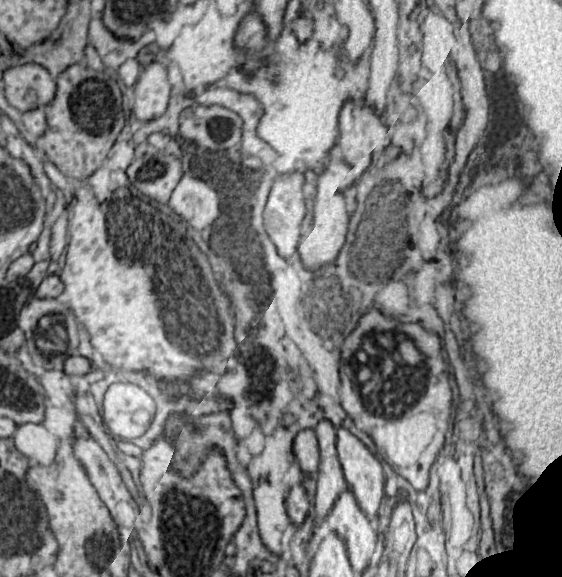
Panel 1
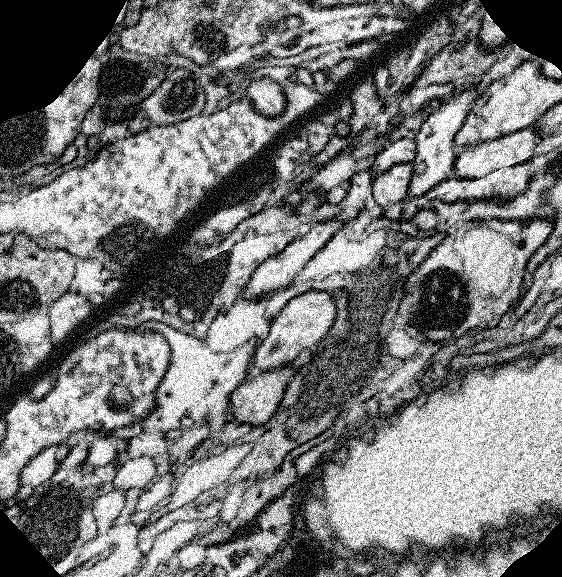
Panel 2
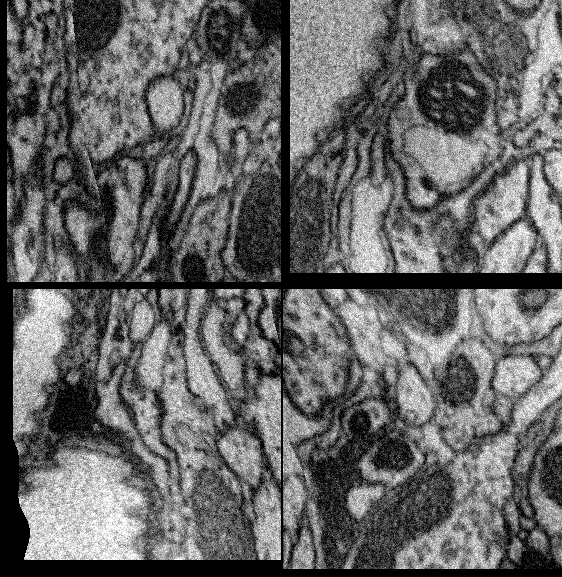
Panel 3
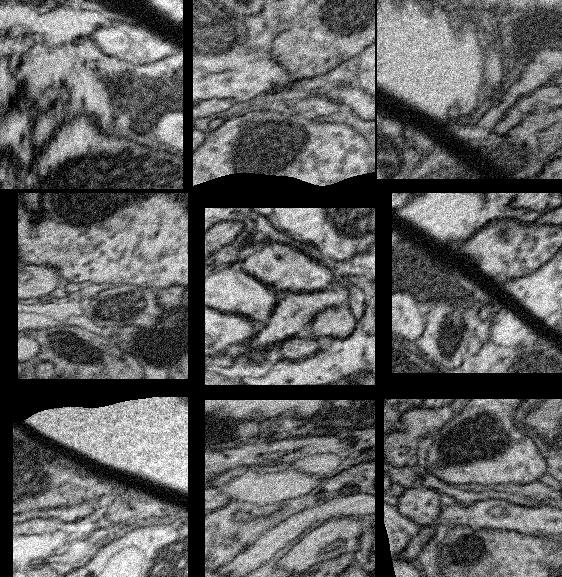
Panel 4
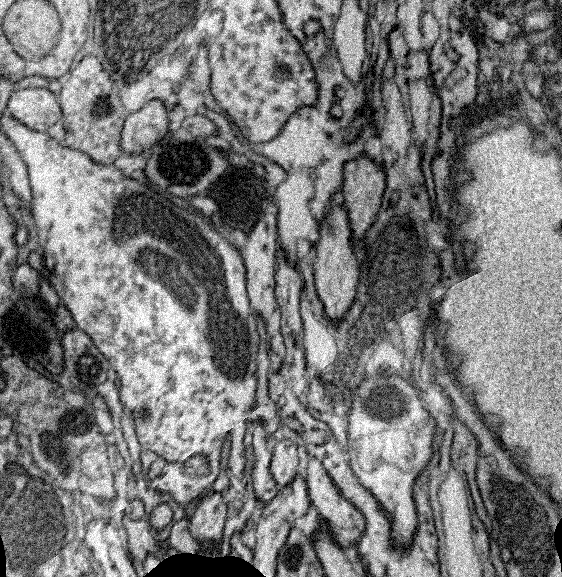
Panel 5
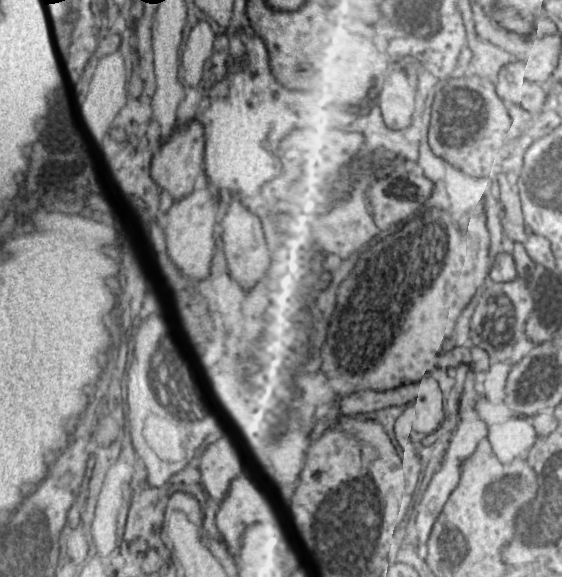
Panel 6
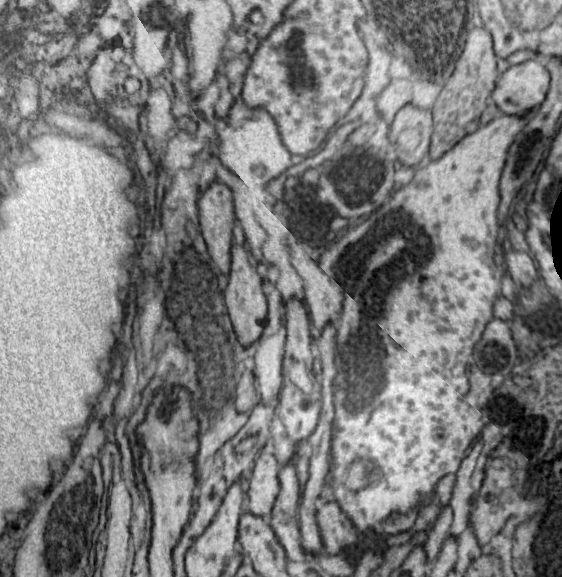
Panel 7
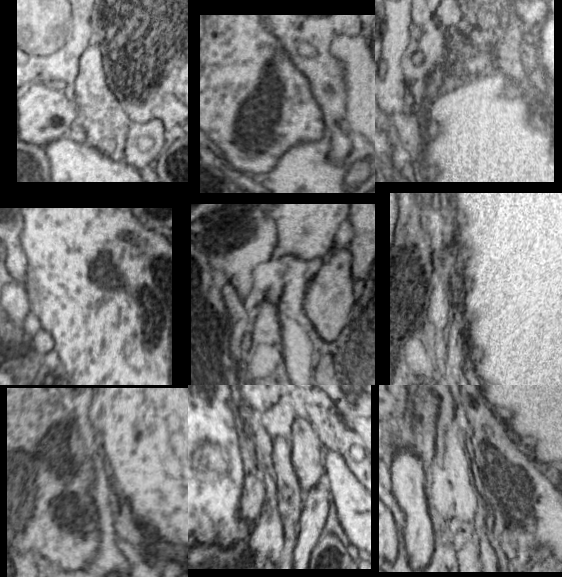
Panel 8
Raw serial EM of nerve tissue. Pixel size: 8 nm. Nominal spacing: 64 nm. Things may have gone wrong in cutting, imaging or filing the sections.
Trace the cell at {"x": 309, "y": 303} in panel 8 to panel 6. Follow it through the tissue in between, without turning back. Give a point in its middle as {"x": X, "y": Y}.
{"x": 191, "y": 222}

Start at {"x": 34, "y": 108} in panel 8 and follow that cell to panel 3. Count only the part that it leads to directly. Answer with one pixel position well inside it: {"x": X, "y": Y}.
{"x": 515, "y": 376}

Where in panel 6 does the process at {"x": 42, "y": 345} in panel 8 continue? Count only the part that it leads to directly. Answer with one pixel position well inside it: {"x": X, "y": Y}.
{"x": 503, "y": 271}

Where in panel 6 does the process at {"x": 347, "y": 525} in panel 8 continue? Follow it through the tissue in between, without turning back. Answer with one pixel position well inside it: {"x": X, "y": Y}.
{"x": 224, "y": 461}

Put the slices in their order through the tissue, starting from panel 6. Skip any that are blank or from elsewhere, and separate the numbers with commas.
6, 1, 4, 3, 2, 5, 7, 8

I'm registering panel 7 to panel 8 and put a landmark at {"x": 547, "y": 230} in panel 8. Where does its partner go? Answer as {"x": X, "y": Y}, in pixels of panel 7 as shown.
{"x": 48, "y": 249}

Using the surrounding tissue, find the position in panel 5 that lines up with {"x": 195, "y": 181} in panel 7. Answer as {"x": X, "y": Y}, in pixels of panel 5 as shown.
{"x": 385, "y": 168}

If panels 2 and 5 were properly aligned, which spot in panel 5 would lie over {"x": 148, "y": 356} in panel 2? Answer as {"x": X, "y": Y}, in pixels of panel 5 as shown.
{"x": 266, "y": 116}

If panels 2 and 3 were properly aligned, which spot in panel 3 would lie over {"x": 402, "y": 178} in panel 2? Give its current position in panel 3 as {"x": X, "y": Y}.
{"x": 557, "y": 186}

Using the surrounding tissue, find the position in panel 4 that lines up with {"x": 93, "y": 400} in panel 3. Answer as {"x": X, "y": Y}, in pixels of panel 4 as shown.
{"x": 560, "y": 49}

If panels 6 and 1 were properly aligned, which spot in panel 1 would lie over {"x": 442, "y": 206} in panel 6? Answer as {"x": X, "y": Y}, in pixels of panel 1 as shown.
{"x": 112, "y": 193}

